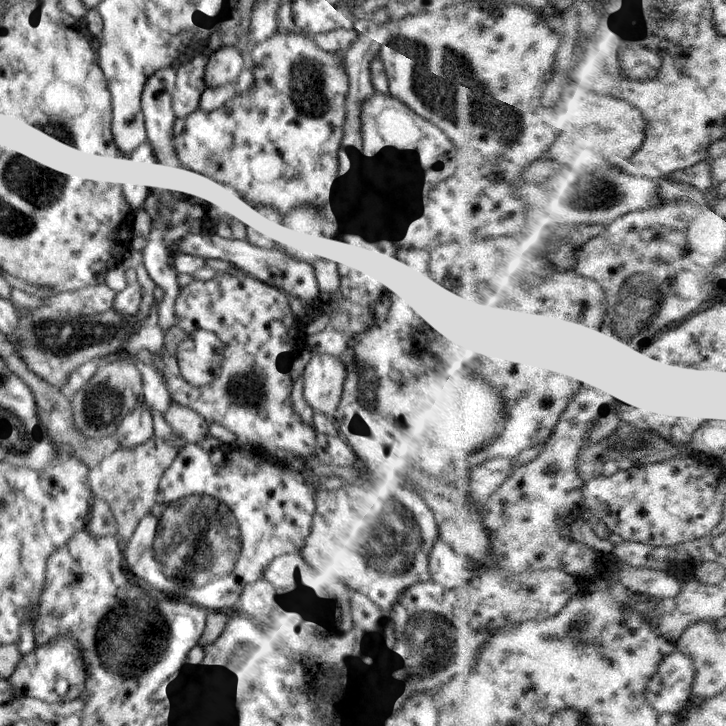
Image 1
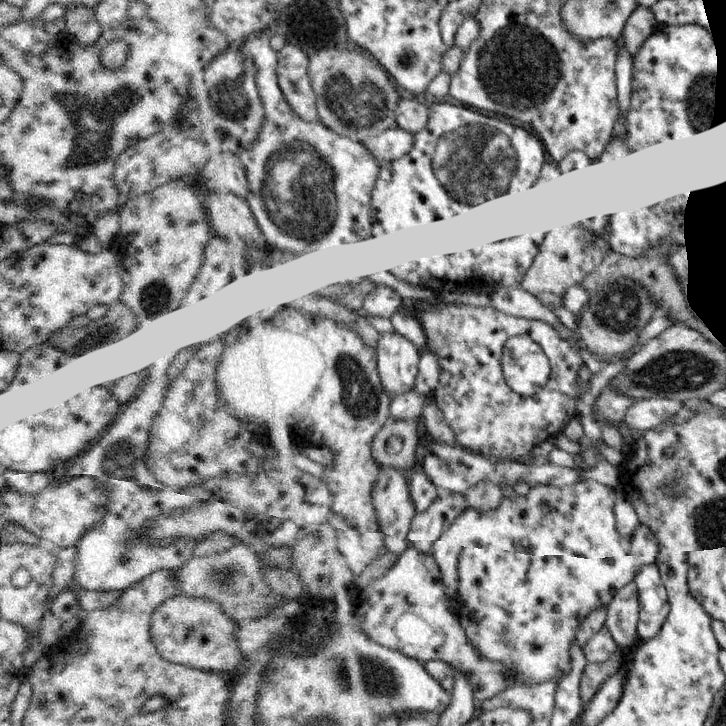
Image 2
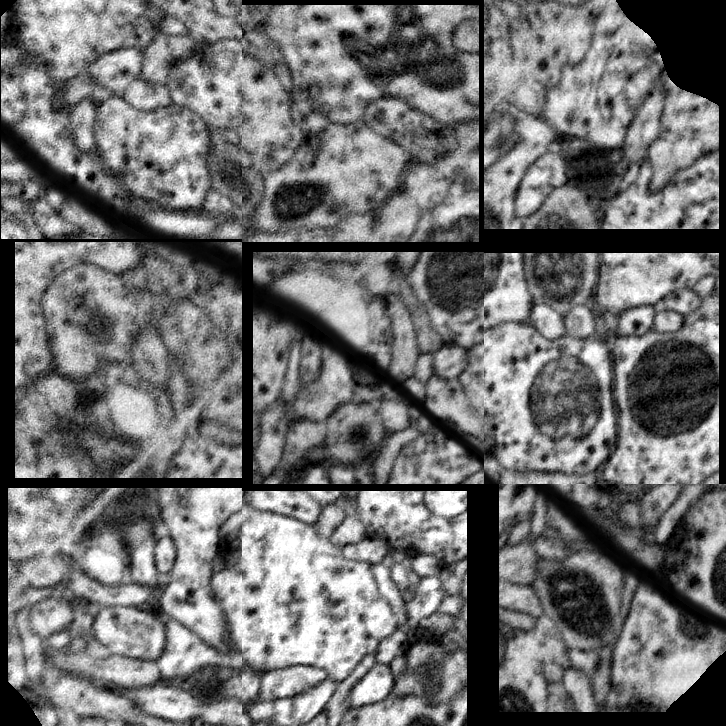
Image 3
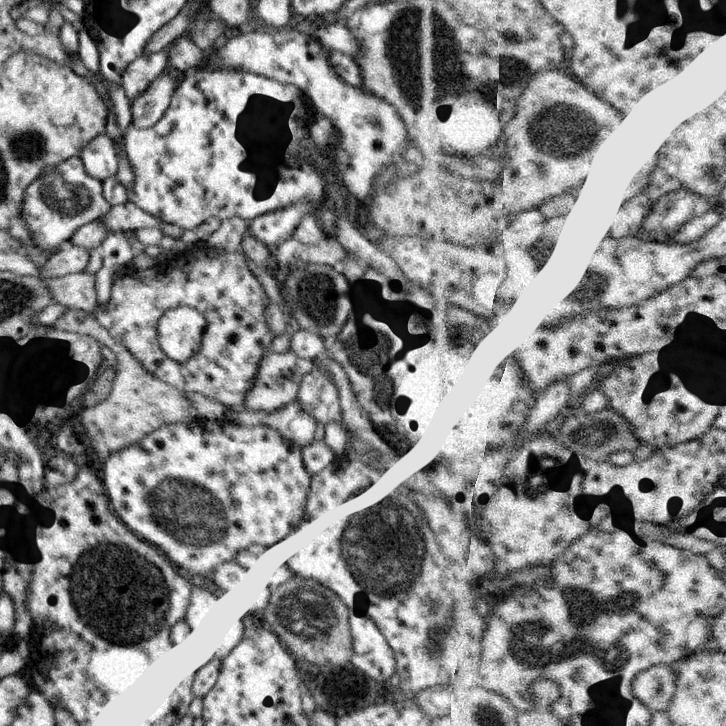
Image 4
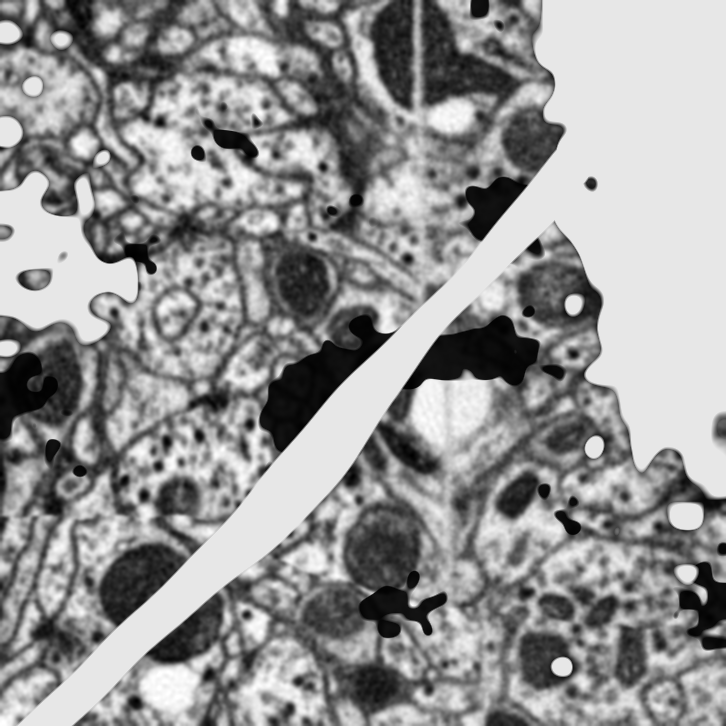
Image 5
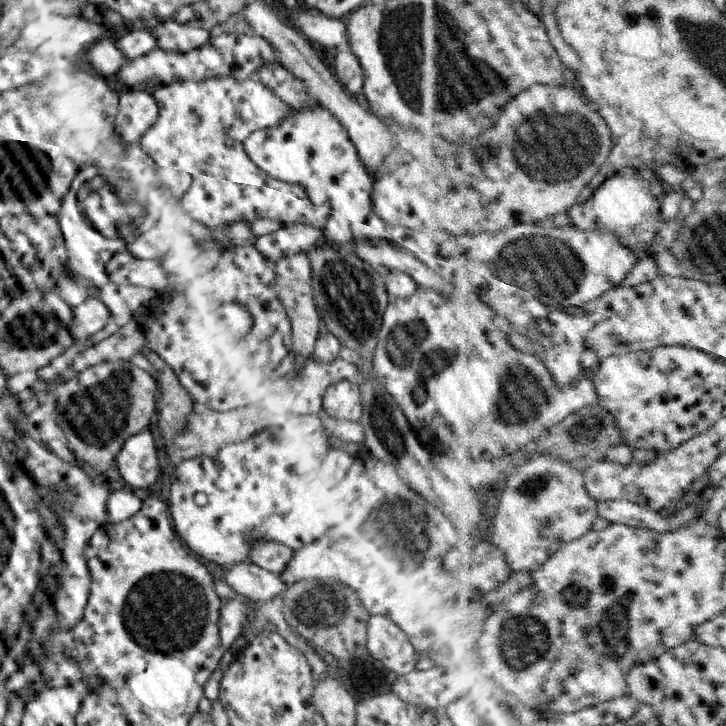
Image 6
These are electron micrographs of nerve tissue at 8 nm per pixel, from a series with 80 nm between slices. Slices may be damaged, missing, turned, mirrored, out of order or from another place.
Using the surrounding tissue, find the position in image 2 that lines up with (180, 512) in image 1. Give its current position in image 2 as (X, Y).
(502, 187)

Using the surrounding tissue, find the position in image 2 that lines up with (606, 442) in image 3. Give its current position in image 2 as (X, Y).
(525, 146)

